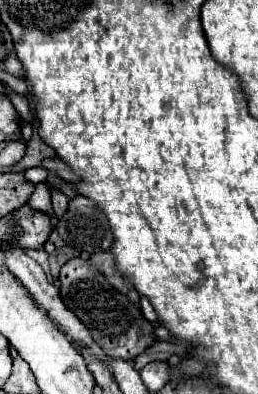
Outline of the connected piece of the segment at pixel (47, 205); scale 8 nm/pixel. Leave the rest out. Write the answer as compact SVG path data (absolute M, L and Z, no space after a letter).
M45 182L35 186L35 190L33 190L33 194L31 194L31 198L29 198L27 206L35 208L37 212L47 214L49 218L53 218L53 216L55 216L53 208L51 208L51 194L49 194L49 190L47 190L47 184L45 184Z

